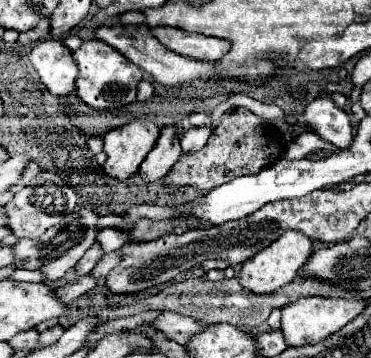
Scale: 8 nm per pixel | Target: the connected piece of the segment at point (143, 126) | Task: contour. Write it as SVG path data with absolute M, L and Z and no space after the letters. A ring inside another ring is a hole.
M135 119L103 135L103 151L107 155L103 171L119 181L133 177L147 153L155 147L159 133L159 127L151 121Z

